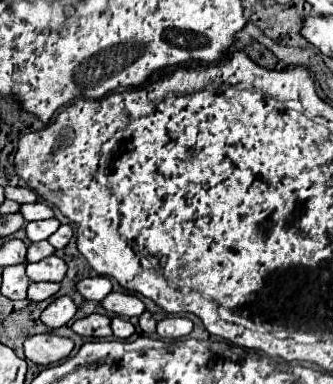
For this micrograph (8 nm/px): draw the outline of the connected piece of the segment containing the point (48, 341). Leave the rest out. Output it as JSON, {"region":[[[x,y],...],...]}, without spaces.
{"region":[[[34,334],[24,340],[24,354],[26,360],[32,360],[34,364],[50,366],[60,360],[64,360],[74,348],[74,342],[70,338],[60,338],[56,334]]]}

